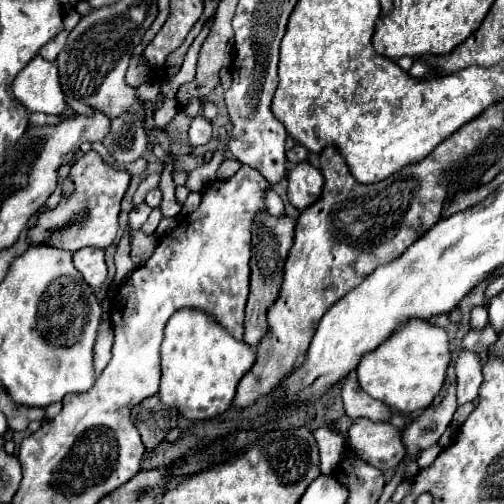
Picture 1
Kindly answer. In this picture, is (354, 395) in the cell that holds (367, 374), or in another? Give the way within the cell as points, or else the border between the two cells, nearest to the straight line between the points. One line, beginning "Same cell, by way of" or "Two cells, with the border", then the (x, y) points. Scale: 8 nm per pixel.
Two cells, with the border (355, 371), (358, 382), (364, 389), (364, 392), (367, 392), (372, 398), (384, 402), (391, 411)

